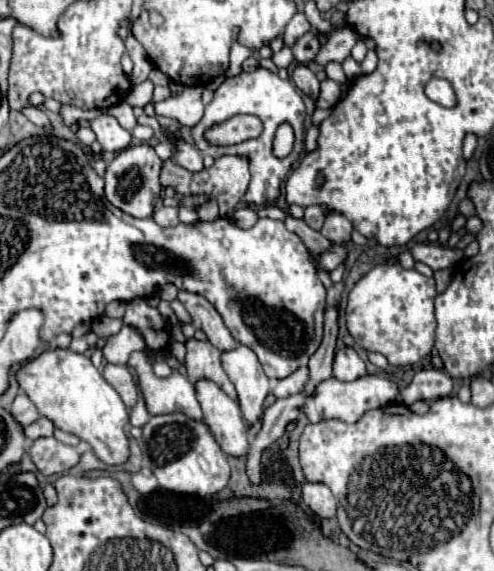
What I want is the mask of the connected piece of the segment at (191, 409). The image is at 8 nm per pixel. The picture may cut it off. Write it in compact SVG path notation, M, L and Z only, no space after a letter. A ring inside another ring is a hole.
M133 353L127 365L139 377L139 387L141 387L147 411L151 415L181 411L193 419L203 419L201 407L195 397L195 389L187 377L179 375L177 371L173 371L169 377L157 377L143 353Z

